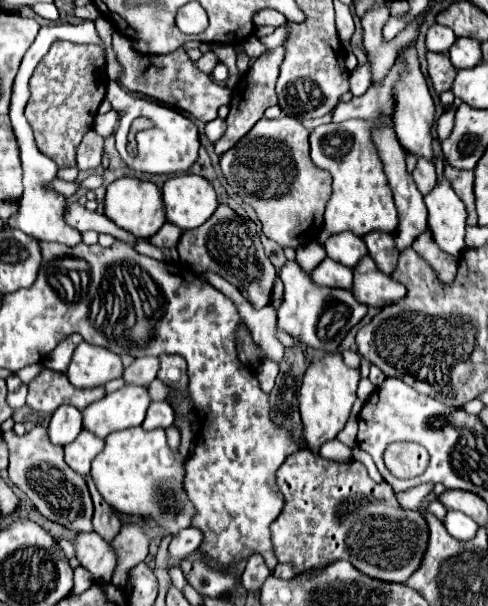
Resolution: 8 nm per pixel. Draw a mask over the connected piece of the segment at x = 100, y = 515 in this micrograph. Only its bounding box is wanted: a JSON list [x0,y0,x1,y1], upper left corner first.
[86,474,122,542]

